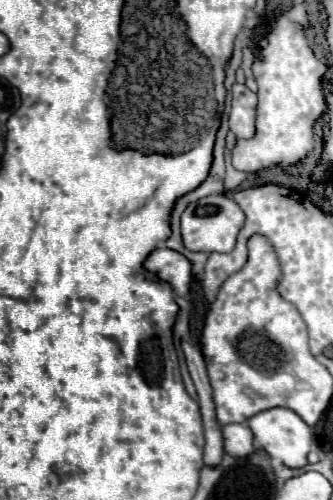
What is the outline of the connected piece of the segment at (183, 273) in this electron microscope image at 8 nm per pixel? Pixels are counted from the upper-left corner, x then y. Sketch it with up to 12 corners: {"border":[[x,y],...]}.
{"border":[[158,246],[144,264],[186,296],[192,262]]}

